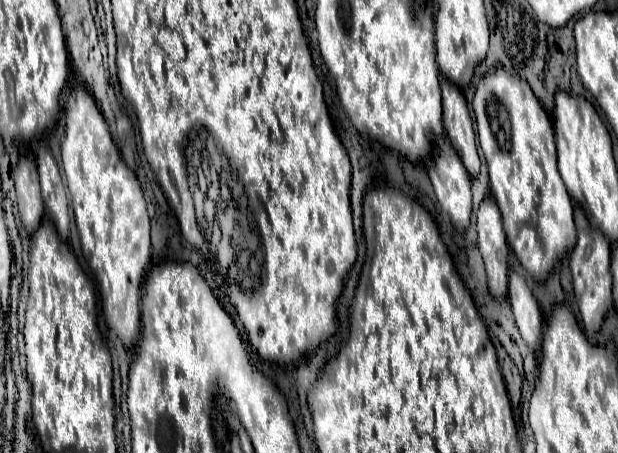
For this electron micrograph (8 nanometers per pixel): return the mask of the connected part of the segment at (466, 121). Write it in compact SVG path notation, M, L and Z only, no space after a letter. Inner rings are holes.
M441 78L441 92L443 92L443 126L447 132L447 138L451 140L453 148L461 156L465 168L471 176L479 174L479 156L475 146L475 134L471 116L467 110L467 102L453 82Z

